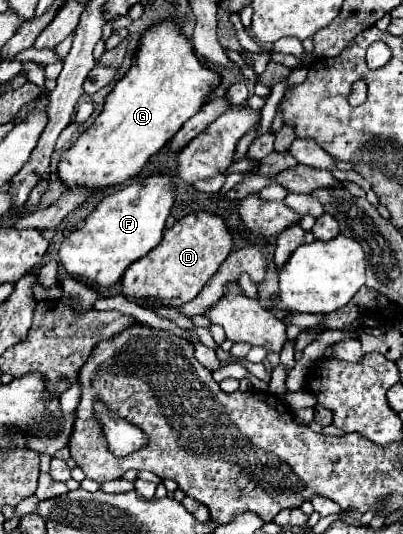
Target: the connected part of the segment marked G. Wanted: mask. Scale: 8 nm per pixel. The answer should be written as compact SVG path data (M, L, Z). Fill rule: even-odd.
M161 21L143 33L135 63L107 95L105 107L95 123L79 135L73 147L63 151L57 177L67 187L87 189L107 189L137 177L147 161L203 107L209 93L213 93L219 83L221 75L197 61L179 25Z

